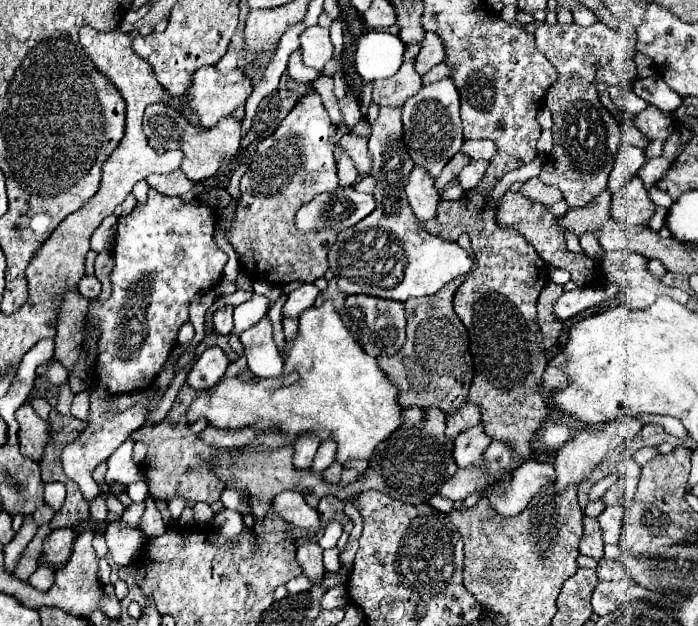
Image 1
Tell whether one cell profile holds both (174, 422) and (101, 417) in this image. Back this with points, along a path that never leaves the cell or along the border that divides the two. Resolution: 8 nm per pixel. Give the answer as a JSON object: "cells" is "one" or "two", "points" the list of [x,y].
{"cells":"two","points":[[130,437],[130,434],[134,430],[137,430],[142,424],[144,424],[144,422],[147,419]]}

